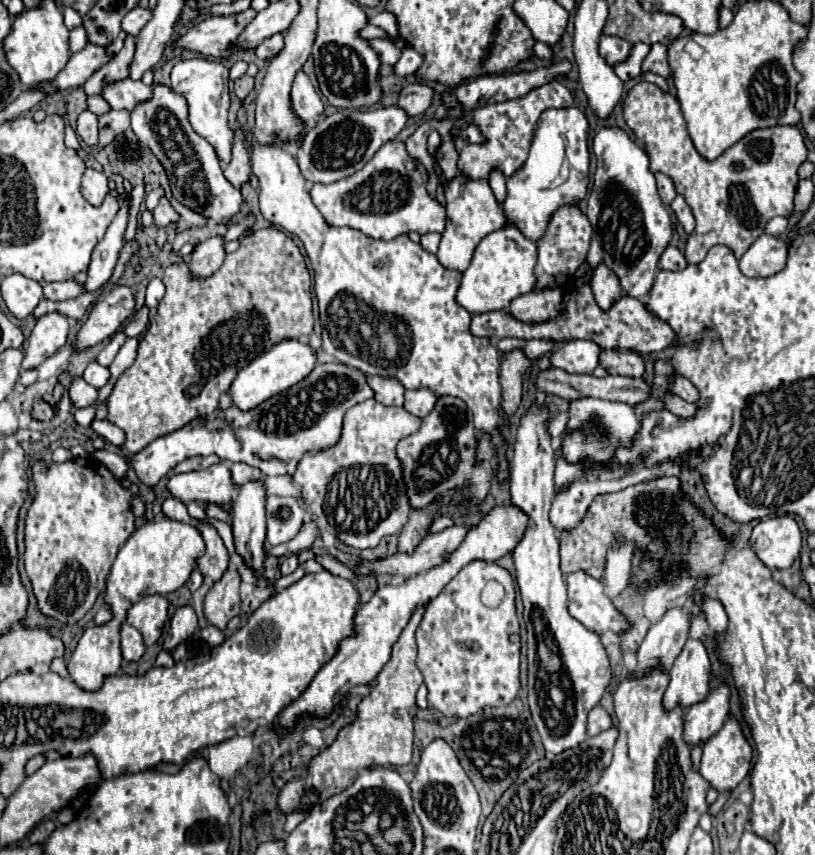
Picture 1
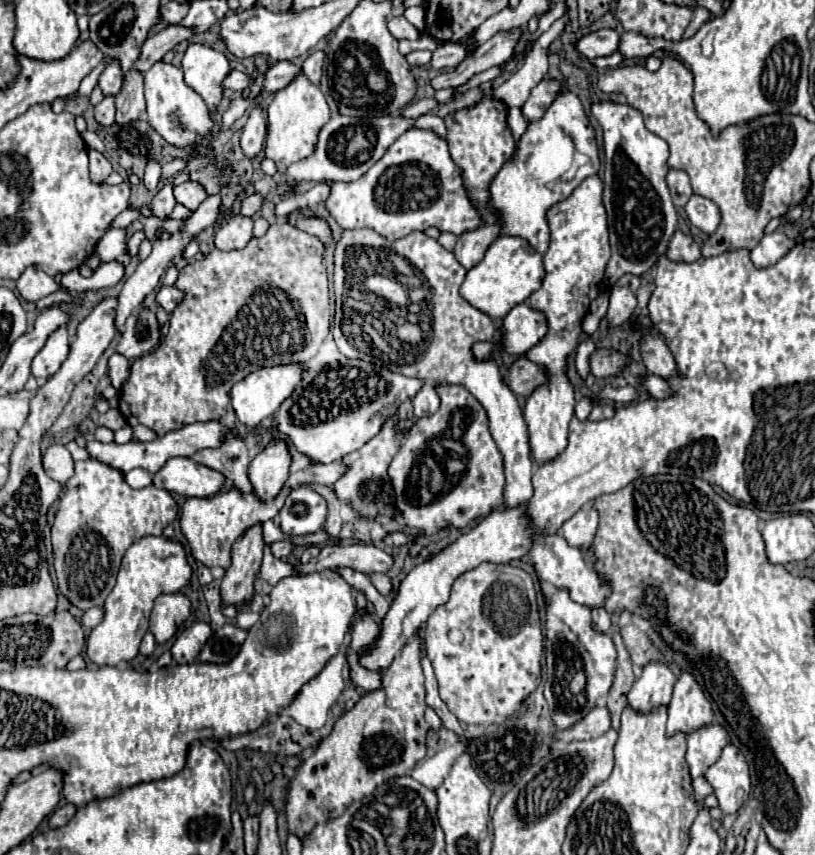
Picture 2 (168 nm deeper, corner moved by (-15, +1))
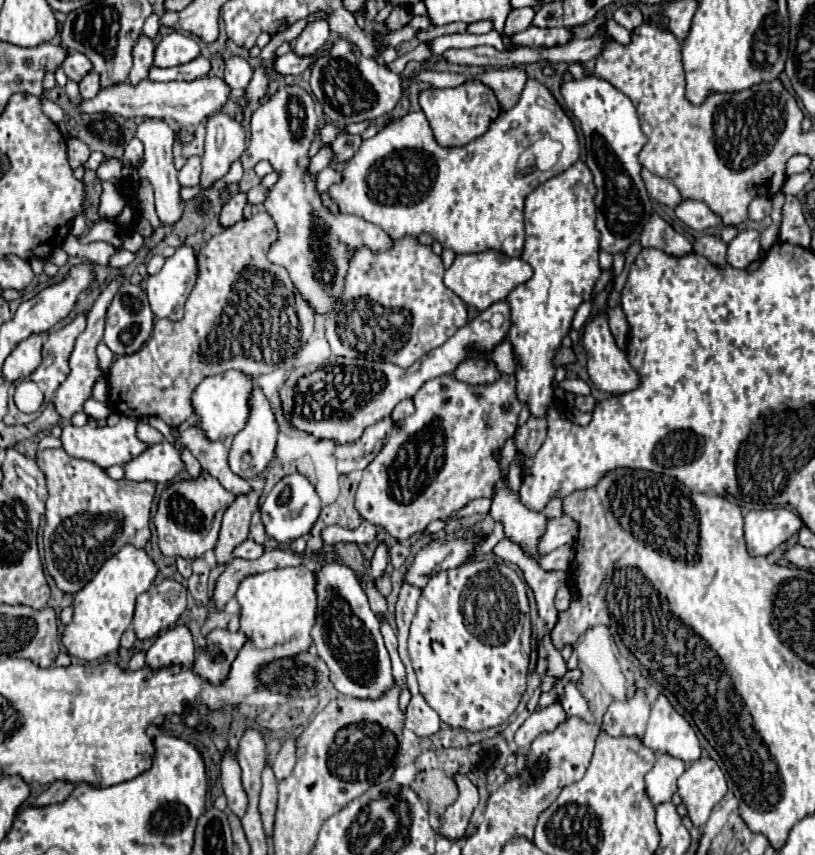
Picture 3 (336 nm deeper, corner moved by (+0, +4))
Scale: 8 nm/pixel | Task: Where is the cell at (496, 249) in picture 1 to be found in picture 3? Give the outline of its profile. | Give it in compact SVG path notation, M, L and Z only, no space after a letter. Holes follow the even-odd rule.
M484 251L484 253L466 253L466 255L456 255L454 263L446 269L444 275L444 285L452 289L466 305L472 305L480 311L488 309L492 303L506 299L506 295L526 283L532 277L532 267L522 261L520 257L508 257L500 255L498 251Z

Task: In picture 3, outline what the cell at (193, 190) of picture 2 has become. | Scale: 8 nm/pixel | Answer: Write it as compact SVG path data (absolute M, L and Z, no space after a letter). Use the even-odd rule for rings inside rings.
M190 157L188 163L180 169L178 181L182 187L192 187L200 183L200 173L202 173L202 159L200 157Z

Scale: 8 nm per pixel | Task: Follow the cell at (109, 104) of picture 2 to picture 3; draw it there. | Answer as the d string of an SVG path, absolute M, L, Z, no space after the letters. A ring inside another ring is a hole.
M90 71L80 79L78 85L80 85L80 95L84 99L92 99L92 95L96 95L96 91L100 91L100 75L96 71Z

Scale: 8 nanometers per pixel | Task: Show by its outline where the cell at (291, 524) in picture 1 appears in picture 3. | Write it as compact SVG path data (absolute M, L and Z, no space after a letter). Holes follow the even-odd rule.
M292 473L292 475L282 477L272 487L272 491L266 495L264 503L260 505L260 515L262 515L262 523L266 527L266 533L276 541L286 543L286 541L294 541L296 537L310 533L310 529L314 527L314 523L320 515L320 507L322 507L322 501L318 497L314 485L304 475Z

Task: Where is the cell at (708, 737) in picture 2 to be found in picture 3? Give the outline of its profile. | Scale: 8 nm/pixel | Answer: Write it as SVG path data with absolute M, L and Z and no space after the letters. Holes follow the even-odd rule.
M660 755L654 767L646 773L646 797L654 803L654 807L670 801L676 793L676 781L686 771L686 765L680 759L672 759L670 755Z

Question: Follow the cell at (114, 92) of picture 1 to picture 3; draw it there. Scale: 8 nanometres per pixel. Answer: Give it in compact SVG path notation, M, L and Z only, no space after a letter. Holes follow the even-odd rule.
M68 51L66 59L62 61L60 67L64 69L68 79L80 81L80 75L84 75L84 71L88 71L88 67L92 67L92 63L86 55L80 55L80 51Z

